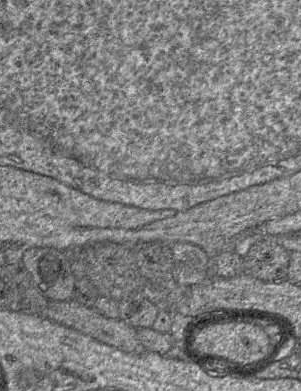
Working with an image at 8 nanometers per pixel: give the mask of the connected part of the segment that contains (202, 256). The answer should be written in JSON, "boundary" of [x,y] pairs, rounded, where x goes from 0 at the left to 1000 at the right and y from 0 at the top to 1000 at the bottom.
{"boundary":[[[585,619],[568,632],[585,729],[625,734],[698,706],[704,662],[668,632],[625,619]]]}

